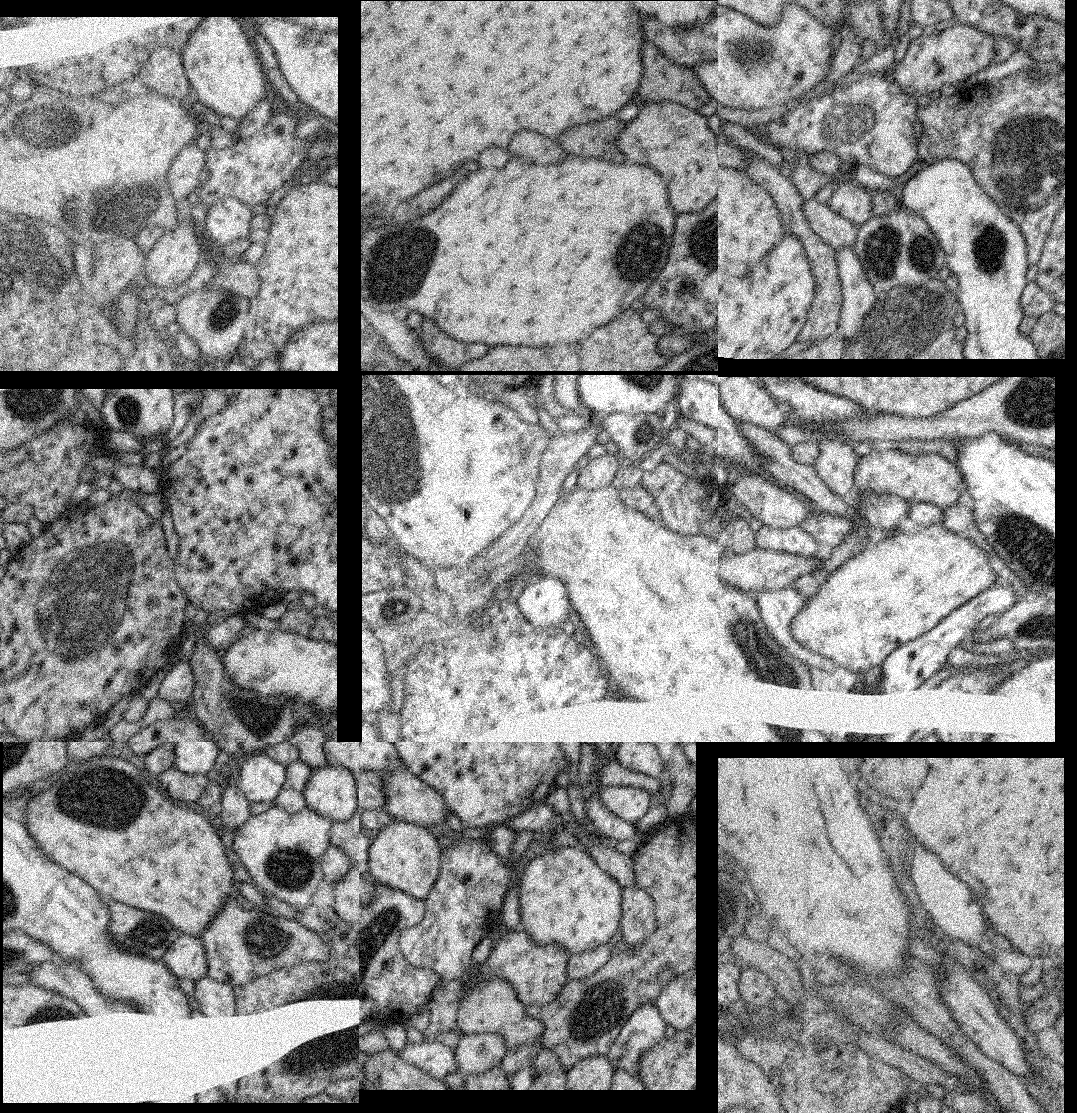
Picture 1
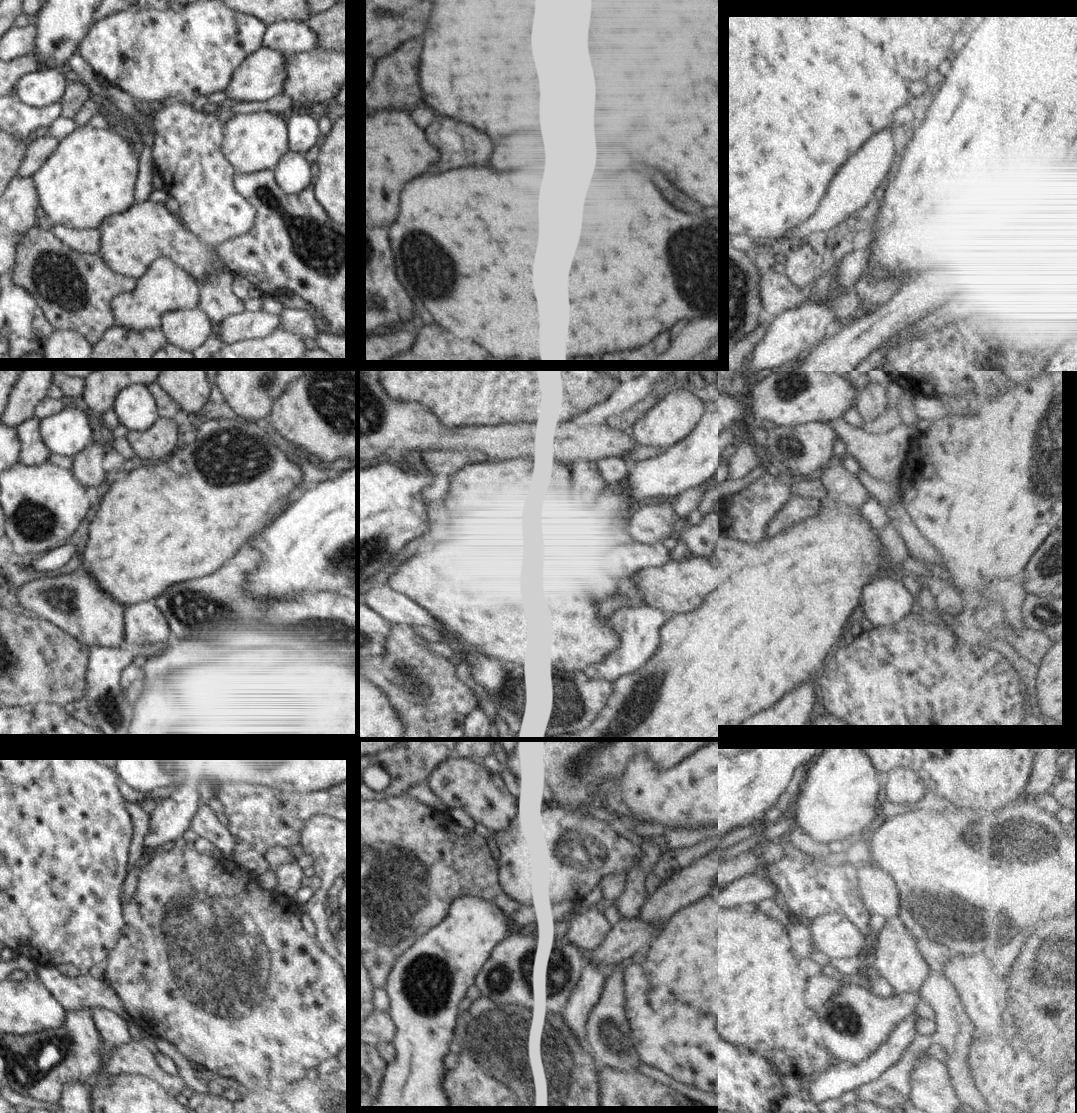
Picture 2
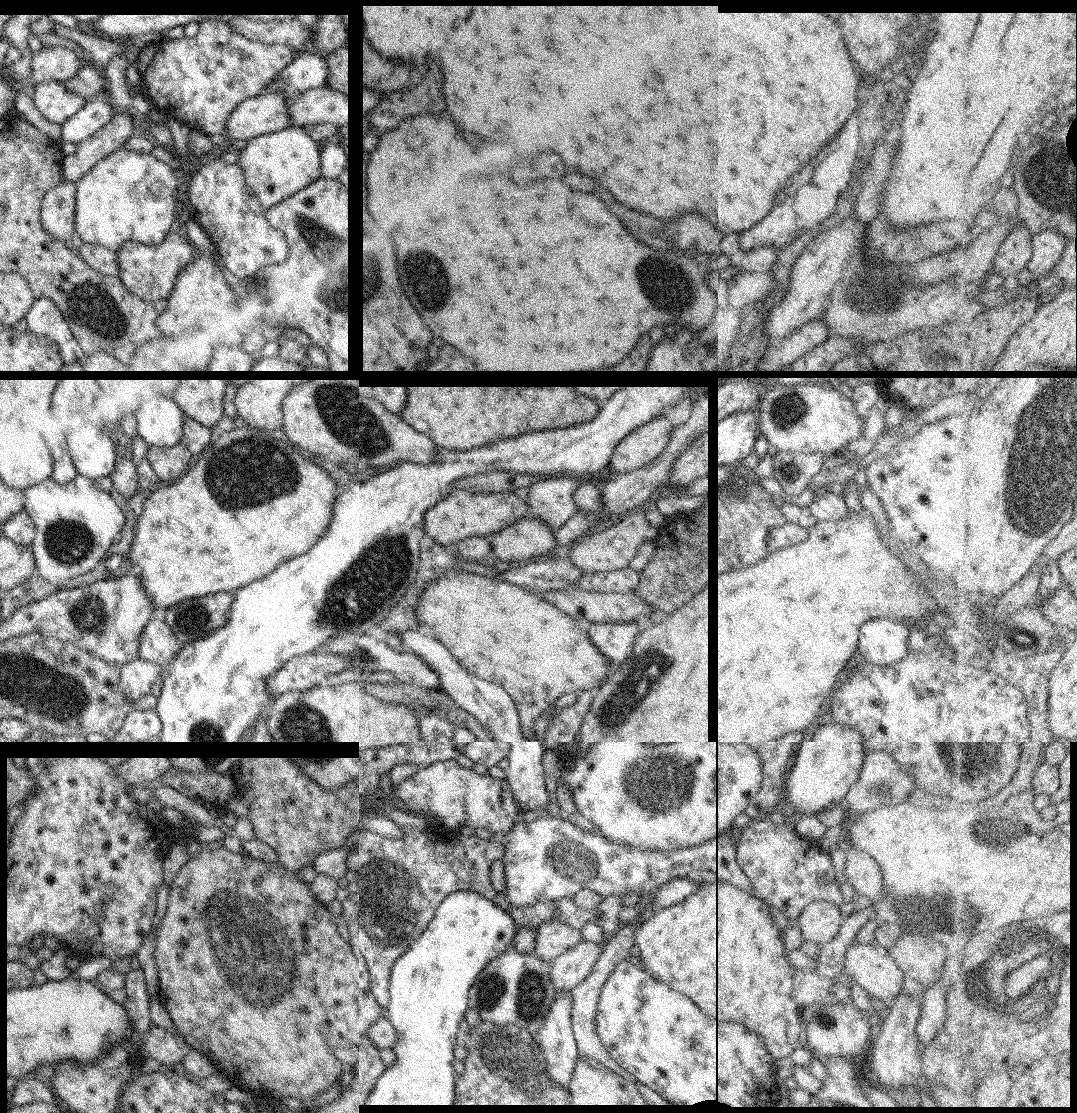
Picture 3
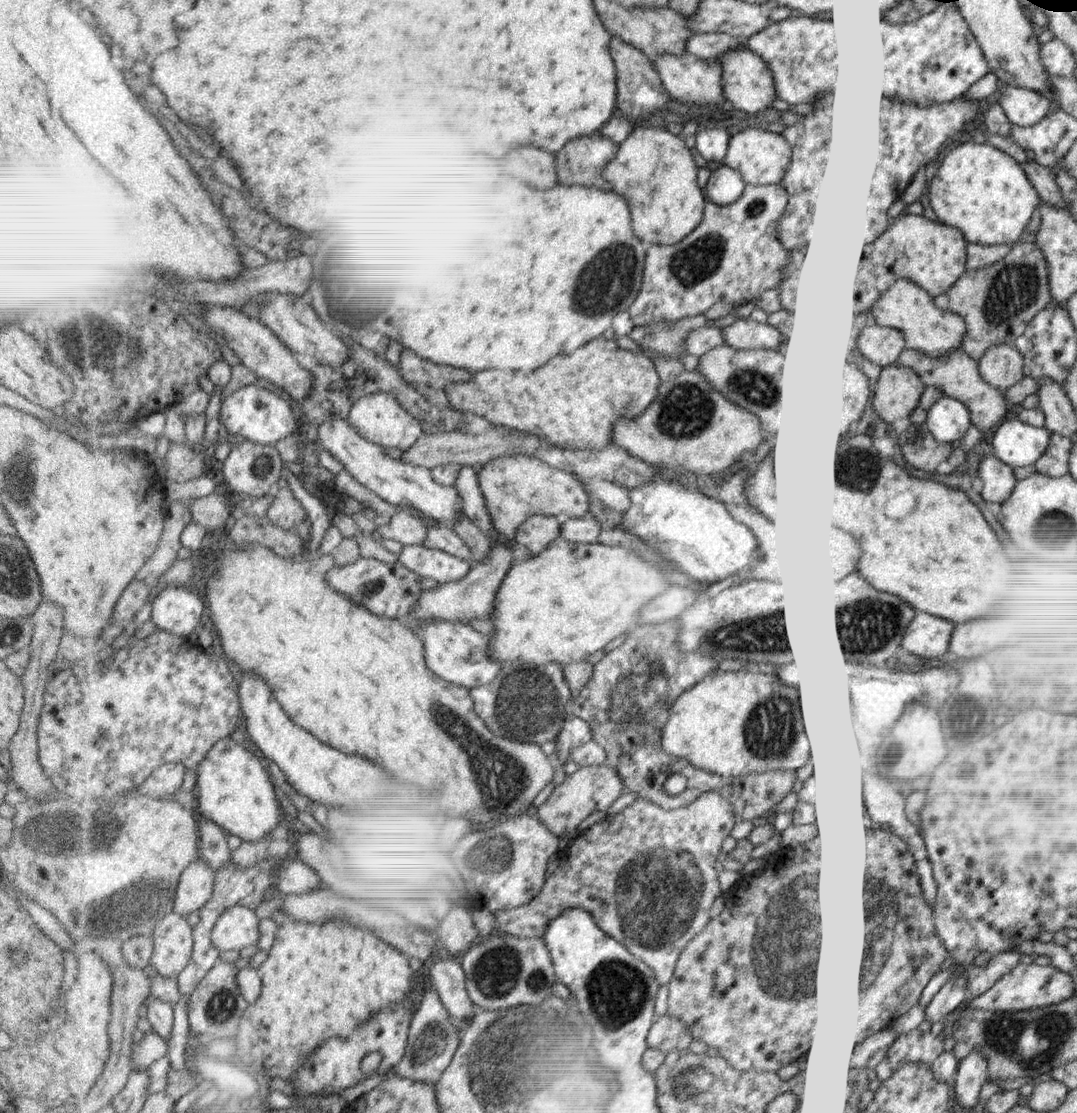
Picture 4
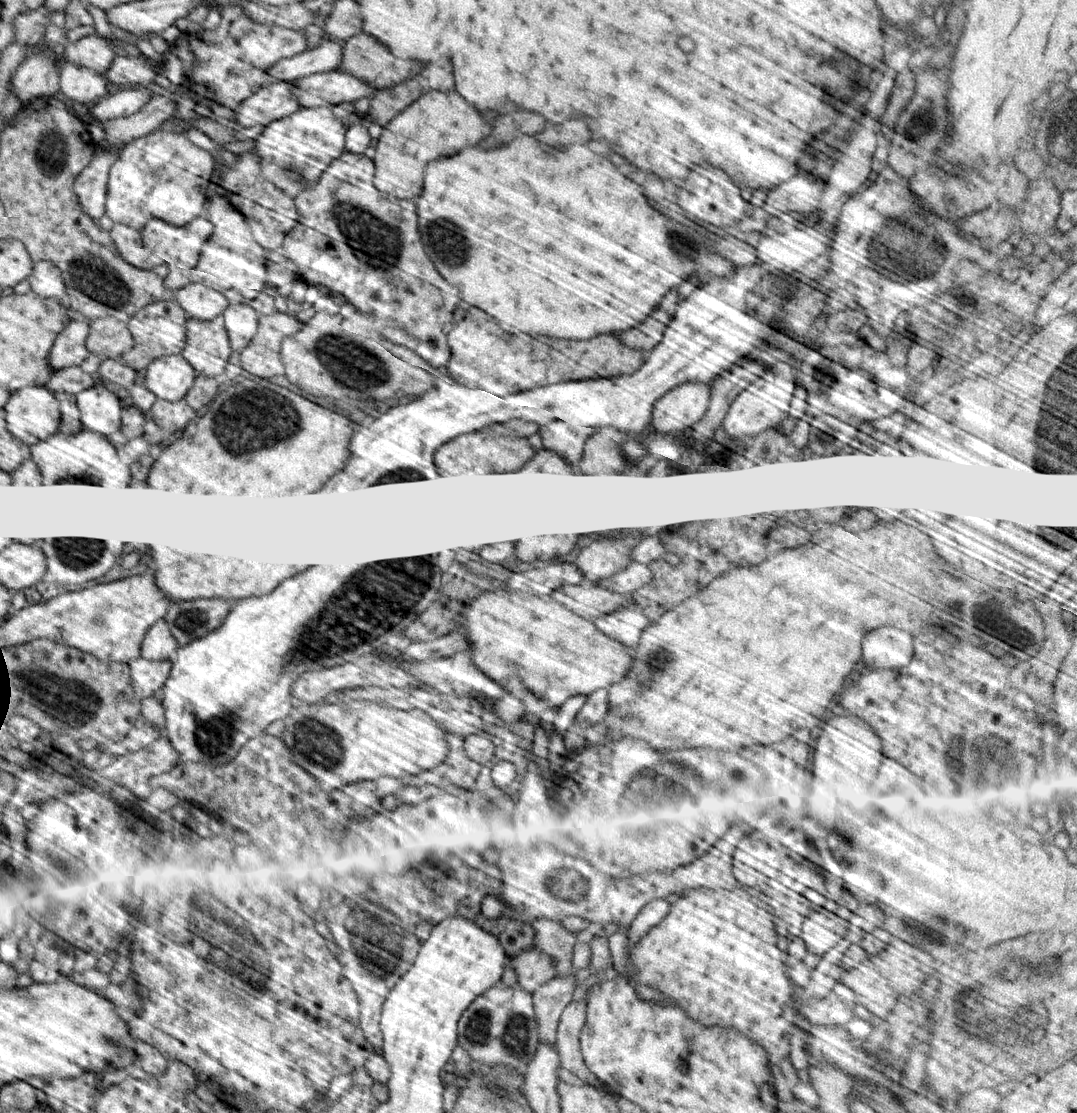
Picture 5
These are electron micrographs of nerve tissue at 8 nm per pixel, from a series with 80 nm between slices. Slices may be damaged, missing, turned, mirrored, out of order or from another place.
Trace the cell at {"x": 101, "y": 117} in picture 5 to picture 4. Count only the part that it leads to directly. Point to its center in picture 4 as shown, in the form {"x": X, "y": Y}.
{"x": 1049, "y": 138}

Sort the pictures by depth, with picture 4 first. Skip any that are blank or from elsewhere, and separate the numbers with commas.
4, 2, 1, 3, 5

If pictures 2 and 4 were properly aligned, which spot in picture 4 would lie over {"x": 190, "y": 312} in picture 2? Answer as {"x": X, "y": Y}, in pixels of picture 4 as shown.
{"x": 880, "y": 326}

